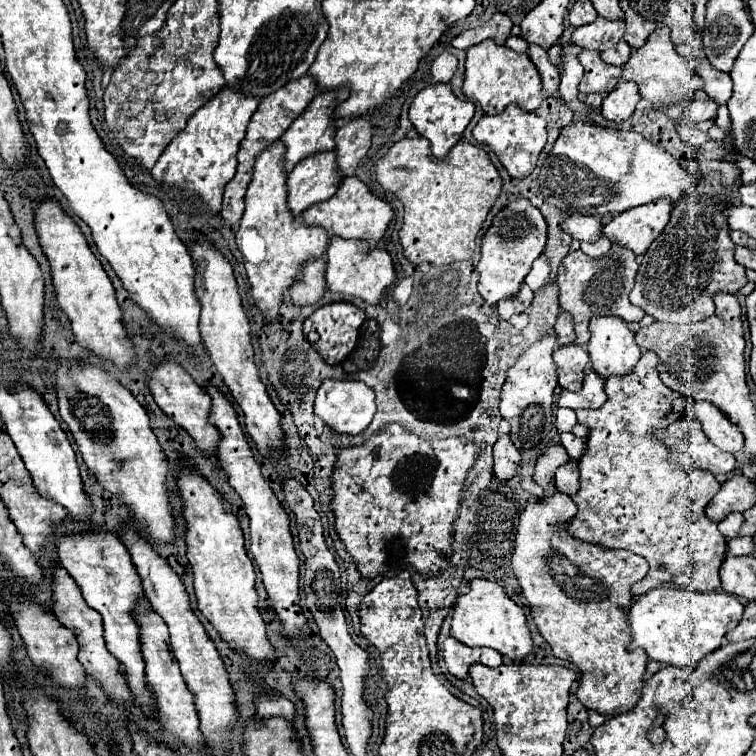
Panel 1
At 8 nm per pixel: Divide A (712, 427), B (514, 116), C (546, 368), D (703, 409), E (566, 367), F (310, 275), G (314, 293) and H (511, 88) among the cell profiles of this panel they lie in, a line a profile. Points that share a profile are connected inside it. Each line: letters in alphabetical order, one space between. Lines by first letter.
A D
B
C
E
F G
H

